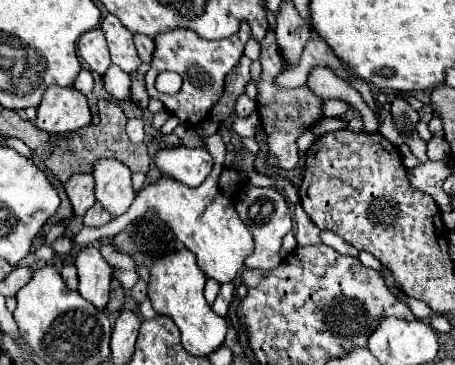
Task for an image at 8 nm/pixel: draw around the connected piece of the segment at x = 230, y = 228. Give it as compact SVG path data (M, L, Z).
M213 134L204 139L204 144L215 161L211 175L199 187L185 187L183 183L179 183L171 177L157 179L151 187L145 187L143 191L139 191L133 205L125 213L125 223L129 225L137 217L143 217L145 211L155 209L159 213L159 217L173 229L175 237L189 251L195 253L197 265L201 267L205 277L211 277L223 285L223 283L233 281L241 273L243 261L247 255L253 253L255 245L253 245L253 237L251 237L249 229L237 217L233 201L223 197L217 189L217 179L219 179L219 173L223 169L226 158L226 146L221 135Z

